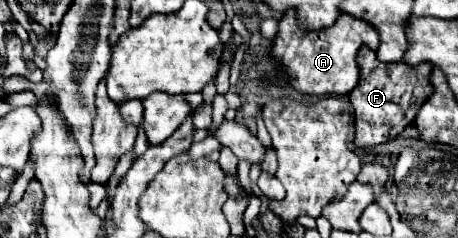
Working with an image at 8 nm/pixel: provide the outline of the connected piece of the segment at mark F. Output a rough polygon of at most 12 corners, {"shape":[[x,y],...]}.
{"shape":[[361,47],[355,147],[395,139],[429,99],[431,65]]}

